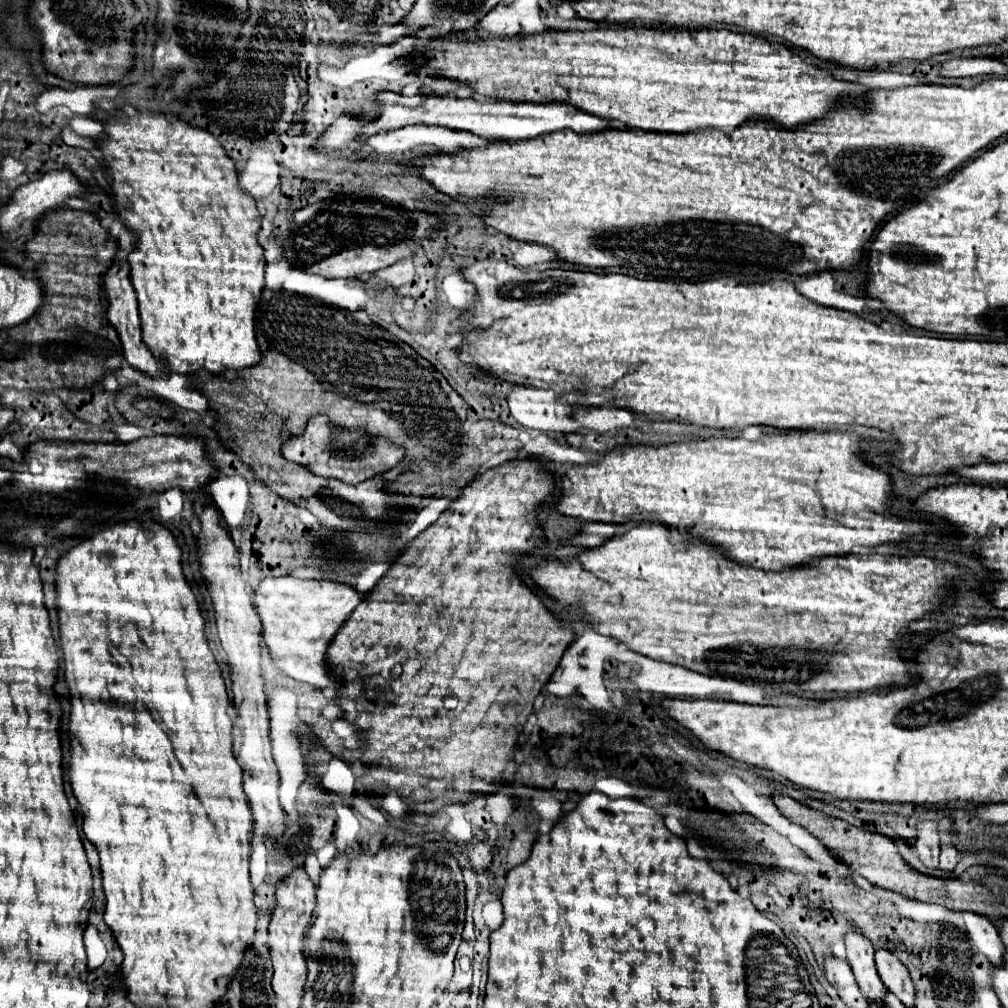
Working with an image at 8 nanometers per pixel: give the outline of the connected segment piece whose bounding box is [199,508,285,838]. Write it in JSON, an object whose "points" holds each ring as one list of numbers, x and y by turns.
{"points":[[215,508,205,510,201,514,201,546,199,546,199,562,203,568,203,578,209,586,213,608,217,614,219,640,227,654,227,660,233,668,233,700,237,704,239,718,235,718,233,734,233,754,239,766,243,768,243,790,251,802,255,816,255,832,277,838,285,828,283,808,279,804,279,770,271,756,271,740,269,740,269,716,267,716,267,700,265,700,265,680,261,676,261,620,253,606,253,592,247,588,239,564,239,552,233,544,229,532,219,528,219,518]]}

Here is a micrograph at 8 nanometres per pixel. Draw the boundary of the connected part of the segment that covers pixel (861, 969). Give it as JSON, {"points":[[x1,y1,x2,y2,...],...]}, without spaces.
{"points":[[853,928,845,934,845,948,847,948,847,960,853,968,853,974,857,978,863,996,869,1000,883,1000,885,986,875,968,873,944,867,940,865,934]]}

